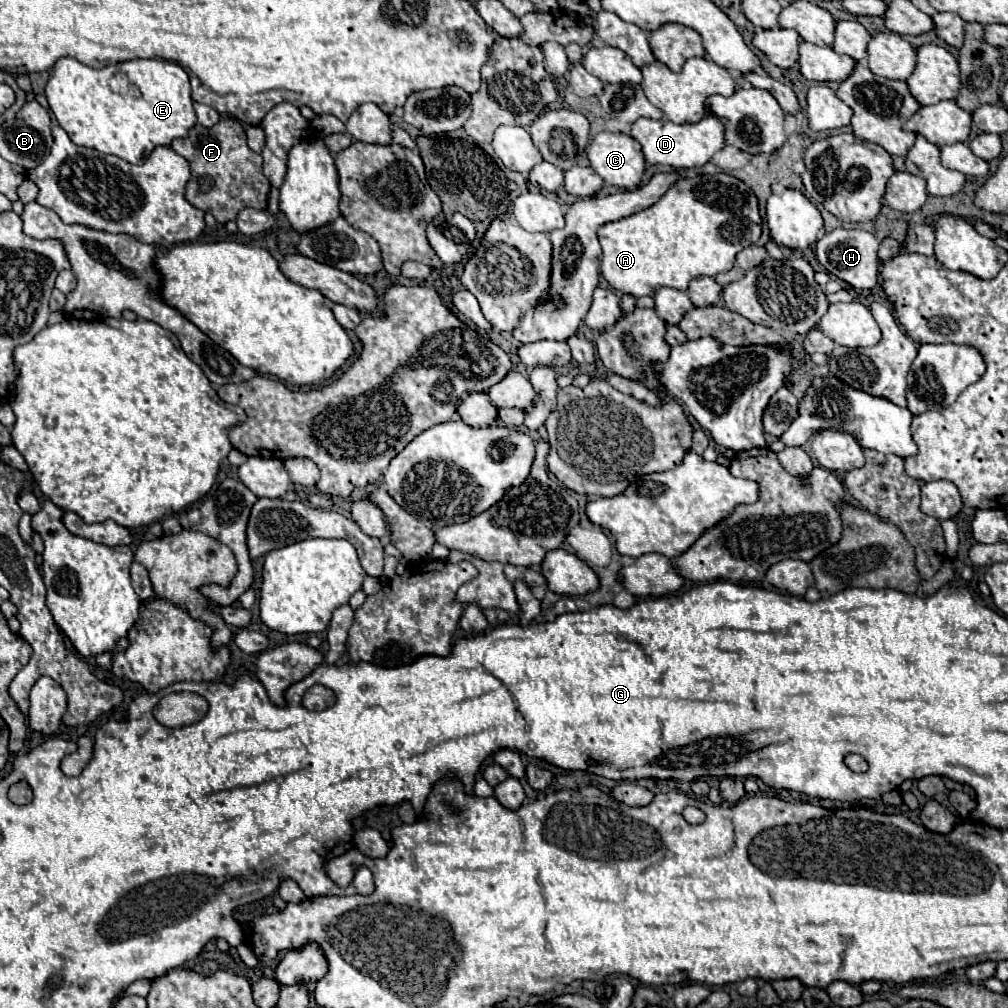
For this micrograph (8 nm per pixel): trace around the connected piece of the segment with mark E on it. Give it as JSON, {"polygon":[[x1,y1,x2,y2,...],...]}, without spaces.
{"polygon":[[72,57,58,59,46,85,46,99,58,125,76,145,116,155,128,163,142,163,154,147,170,145,176,137,186,137,196,123,188,75,178,63,164,59,132,59,102,69,88,67]]}

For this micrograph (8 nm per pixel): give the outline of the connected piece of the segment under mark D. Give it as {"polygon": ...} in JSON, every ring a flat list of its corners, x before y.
{"polygon":[[706,115,702,121,694,125,676,125,668,119,652,121,652,119,640,119,632,125,630,131,632,137,636,137,642,145,644,157,652,165,668,165,674,169,686,169,686,167,702,167,712,159,712,155,726,147,724,137,724,125,716,115]]}

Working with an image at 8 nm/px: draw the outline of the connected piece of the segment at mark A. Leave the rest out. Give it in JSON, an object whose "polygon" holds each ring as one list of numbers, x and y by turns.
{"polygon":[[694,173,680,177,668,193,654,203,652,207,628,215,624,219,606,223,598,229,598,239,602,245,602,275,606,281,622,291,632,293,634,297,654,295,660,287,688,289,688,283,694,277,714,277,722,271,730,271,736,255,756,243,762,233,762,219,758,213,758,199,754,191,744,185,740,179,726,173]]}

